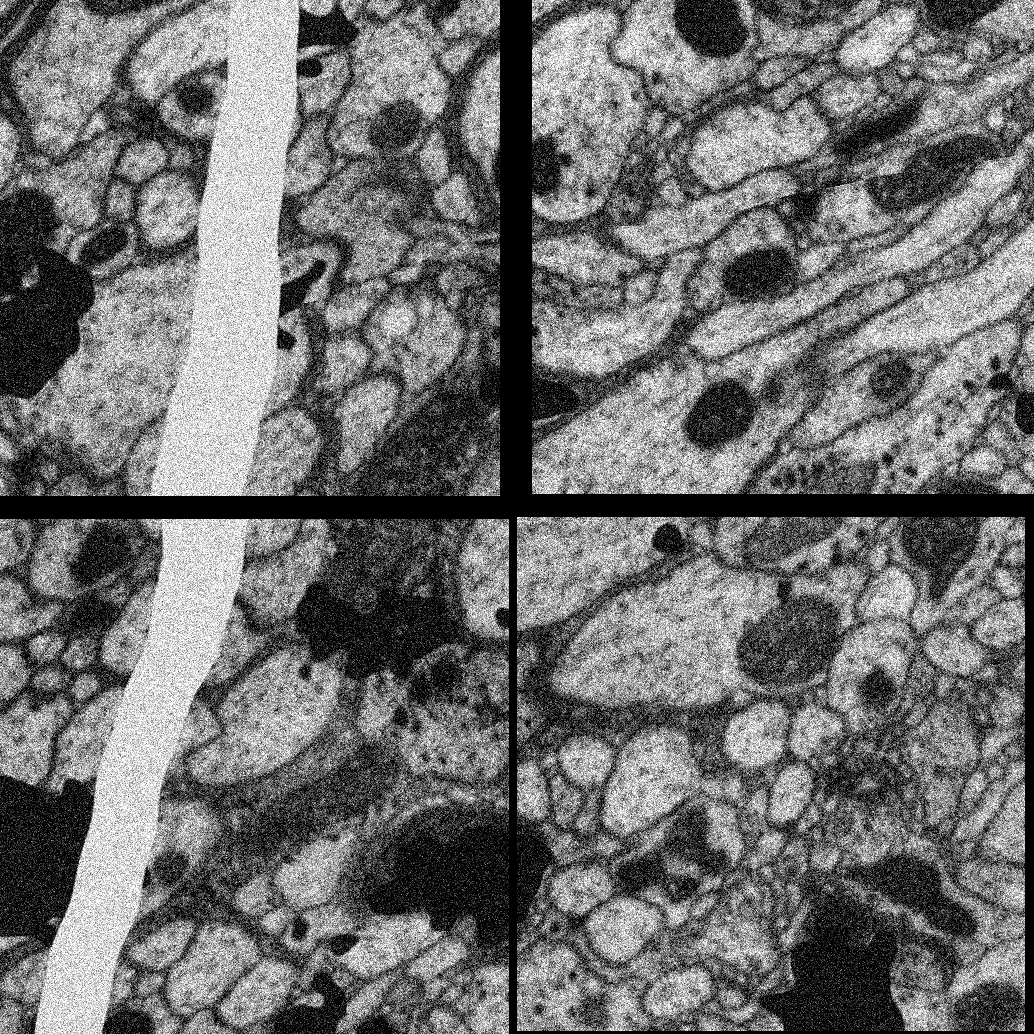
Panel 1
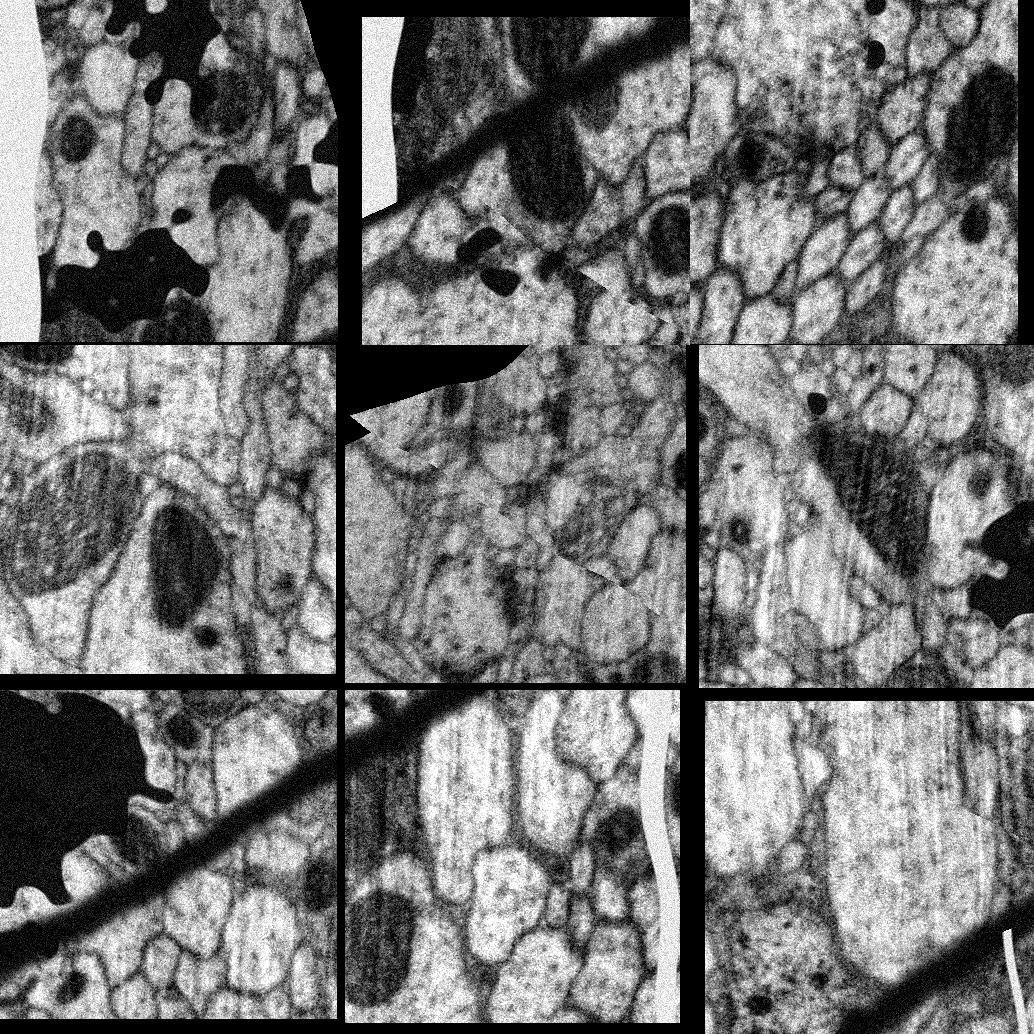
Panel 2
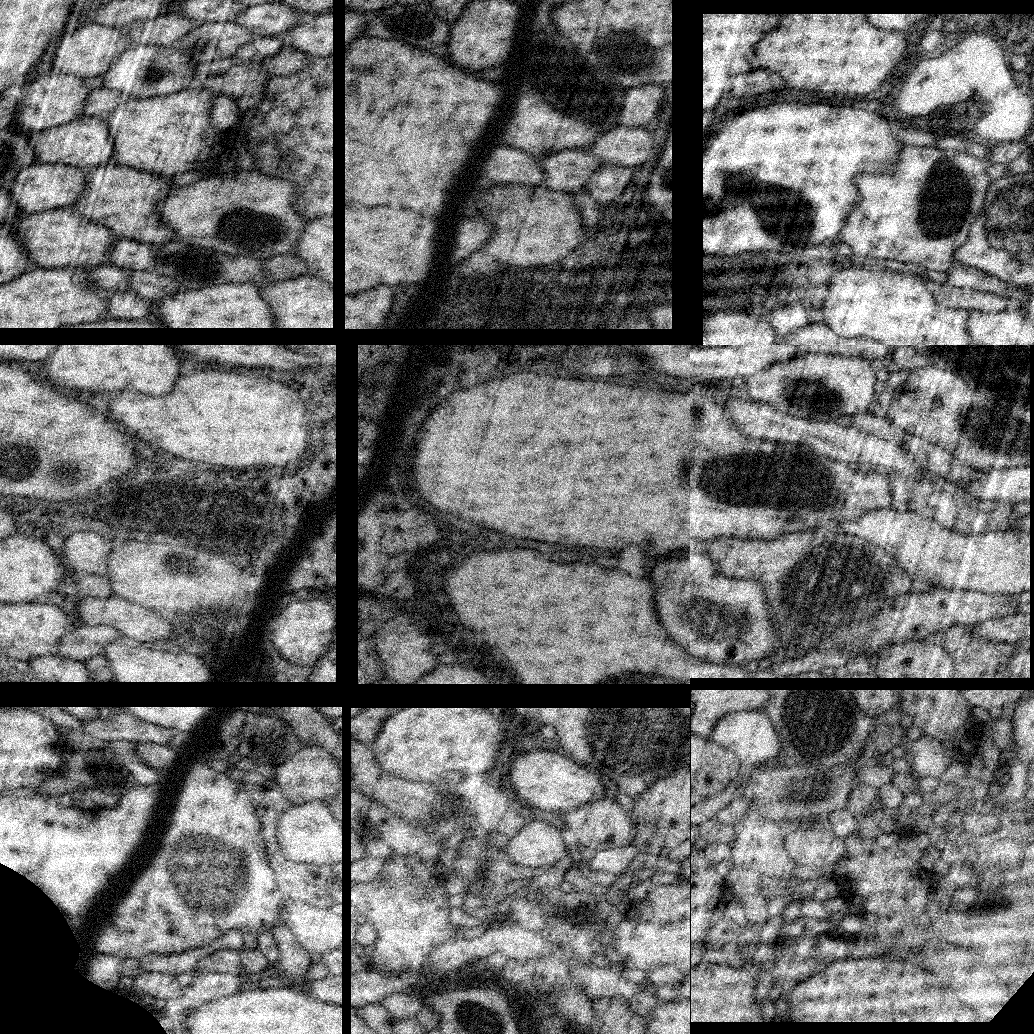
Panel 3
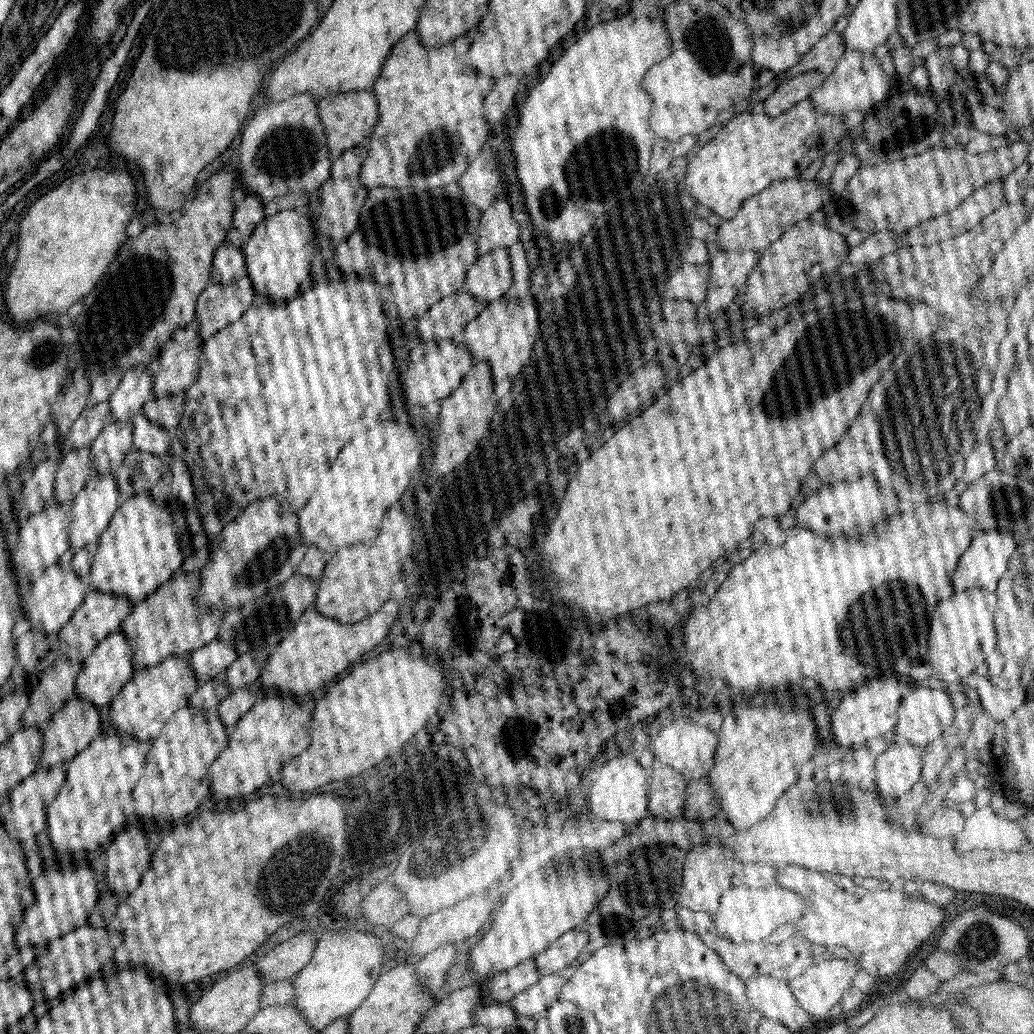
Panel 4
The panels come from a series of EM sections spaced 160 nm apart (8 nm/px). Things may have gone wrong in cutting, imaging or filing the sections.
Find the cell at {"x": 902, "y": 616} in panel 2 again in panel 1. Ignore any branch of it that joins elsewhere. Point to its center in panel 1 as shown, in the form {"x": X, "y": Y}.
{"x": 574, "y": 891}

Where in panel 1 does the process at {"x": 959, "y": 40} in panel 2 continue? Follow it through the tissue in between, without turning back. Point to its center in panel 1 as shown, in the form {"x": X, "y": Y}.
{"x": 118, "y": 196}

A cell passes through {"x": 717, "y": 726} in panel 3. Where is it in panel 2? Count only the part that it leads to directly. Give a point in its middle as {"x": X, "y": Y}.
{"x": 630, "y": 549}

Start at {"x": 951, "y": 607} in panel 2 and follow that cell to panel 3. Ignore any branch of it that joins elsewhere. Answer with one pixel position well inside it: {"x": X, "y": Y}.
{"x": 361, "y": 726}

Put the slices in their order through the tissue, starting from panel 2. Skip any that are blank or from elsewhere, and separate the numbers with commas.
2, 4, 3, 1

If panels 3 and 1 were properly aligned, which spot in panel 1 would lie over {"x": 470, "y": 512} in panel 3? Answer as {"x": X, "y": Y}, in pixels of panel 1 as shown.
{"x": 566, "y": 602}

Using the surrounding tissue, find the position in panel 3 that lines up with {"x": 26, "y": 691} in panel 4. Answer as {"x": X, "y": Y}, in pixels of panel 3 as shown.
{"x": 2, "y": 138}

